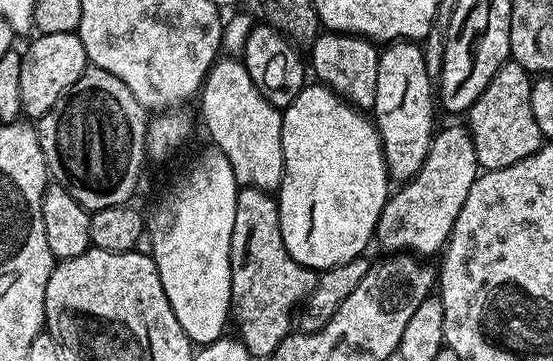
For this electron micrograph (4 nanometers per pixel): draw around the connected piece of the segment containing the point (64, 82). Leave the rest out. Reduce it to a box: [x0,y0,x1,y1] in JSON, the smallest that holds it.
[21,32,90,121]

